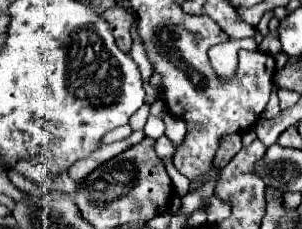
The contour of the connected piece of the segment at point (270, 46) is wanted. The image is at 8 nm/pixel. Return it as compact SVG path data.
M273 17L269 22L270 33L267 36L267 42L261 42L259 48L260 51L275 56L281 51L281 44L278 37L279 21Z

